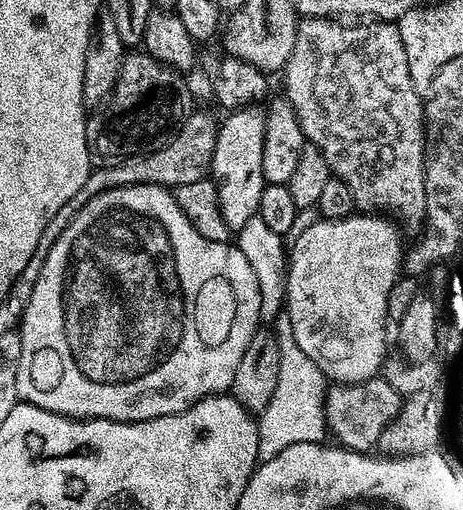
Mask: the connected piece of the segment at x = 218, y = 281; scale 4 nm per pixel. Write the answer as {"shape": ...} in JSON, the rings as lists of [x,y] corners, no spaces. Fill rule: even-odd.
{"shape":[[[135,184],[125,188],[111,188],[95,196],[81,212],[76,213],[75,218],[70,222],[70,226],[66,226],[66,230],[56,239],[54,246],[50,246],[50,254],[46,254],[46,262],[42,265],[41,273],[34,284],[33,294],[26,304],[24,316],[21,318],[18,327],[20,353],[18,354],[18,370],[16,371],[16,394],[25,404],[33,404],[42,410],[53,412],[59,416],[70,416],[73,420],[121,420],[127,424],[133,424],[143,420],[173,416],[179,412],[184,412],[207,396],[224,394],[231,389],[234,373],[238,371],[238,362],[242,362],[242,354],[246,354],[246,346],[250,346],[250,338],[261,327],[261,324],[258,278],[254,278],[254,270],[250,266],[250,262],[246,262],[246,254],[242,254],[240,247],[232,242],[210,242],[206,238],[202,238],[202,234],[198,234],[198,230],[194,230],[194,226],[190,226],[190,222],[182,214],[182,210],[176,204],[175,195],[160,184]]]}

